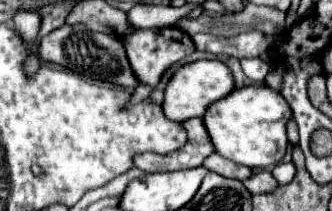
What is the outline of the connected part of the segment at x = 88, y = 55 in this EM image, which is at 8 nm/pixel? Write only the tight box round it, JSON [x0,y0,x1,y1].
[40,25,138,87]

